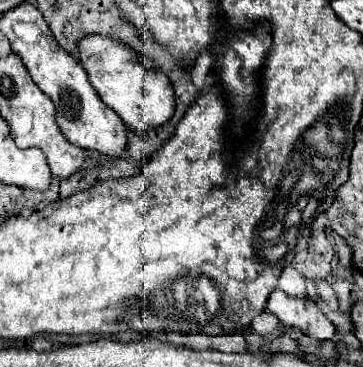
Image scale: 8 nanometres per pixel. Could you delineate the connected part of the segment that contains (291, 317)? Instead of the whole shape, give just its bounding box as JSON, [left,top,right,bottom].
[265,289,335,341]

